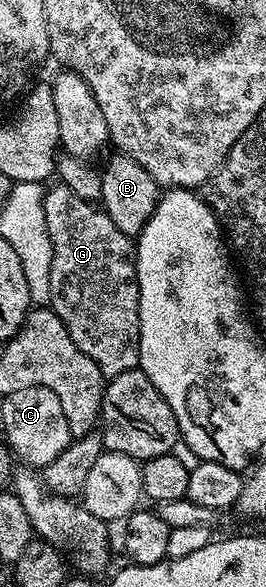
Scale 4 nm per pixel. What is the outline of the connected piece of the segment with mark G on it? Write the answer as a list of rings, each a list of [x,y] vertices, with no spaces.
[[[55,183],[43,200],[45,227],[53,247],[53,267],[49,267],[49,295],[52,309],[65,323],[73,343],[89,355],[110,379],[139,368],[139,280],[135,266],[136,242],[113,224],[113,219],[96,202],[81,199],[69,187]]]

